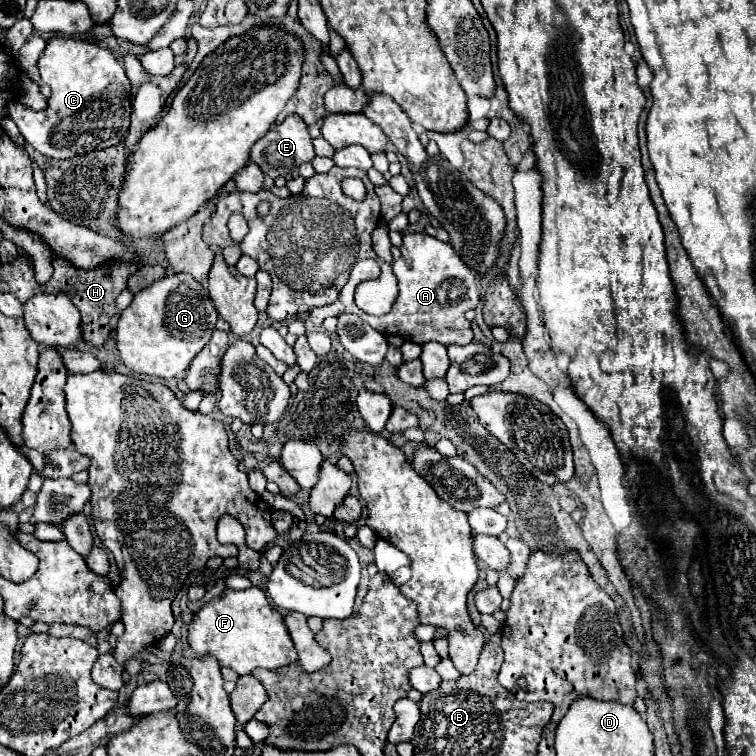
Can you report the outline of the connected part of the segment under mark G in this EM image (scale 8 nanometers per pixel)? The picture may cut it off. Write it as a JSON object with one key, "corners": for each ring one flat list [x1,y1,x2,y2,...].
{"corners":[[186,272,168,274,160,282,138,292,132,304,120,314,116,328,116,348,122,362,138,374,172,380,182,374,192,358,208,344,218,312,202,284]]}

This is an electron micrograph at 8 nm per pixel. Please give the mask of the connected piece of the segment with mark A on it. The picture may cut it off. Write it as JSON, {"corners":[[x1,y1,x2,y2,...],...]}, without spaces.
{"corners":[[424,232,404,234,402,256,392,262,392,270,394,270,394,276,398,278,398,298,392,306,392,312,388,312,386,316,374,318,374,316,364,314,354,304,354,288,362,282,362,260,360,260,352,268,350,278,340,292,340,298,334,304,320,306,310,312,312,324,322,326,322,322,328,316,338,318,342,314,356,314,366,324,370,324,374,330,388,334,388,336,396,334,396,336,402,336,404,340,412,340,416,344,436,340,444,346,450,346,450,344,464,346,464,344,472,342,472,328,470,328,470,322,464,318,464,312,478,306,480,292,474,282,474,270,468,268,446,242,440,242,438,238,428,236]]}

